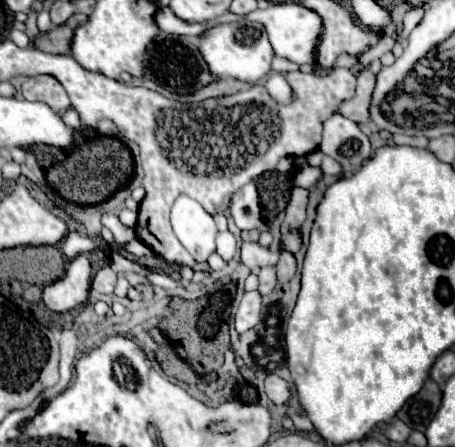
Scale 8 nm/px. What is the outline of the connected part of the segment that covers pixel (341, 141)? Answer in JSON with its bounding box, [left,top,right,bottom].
[319,115,373,169]

